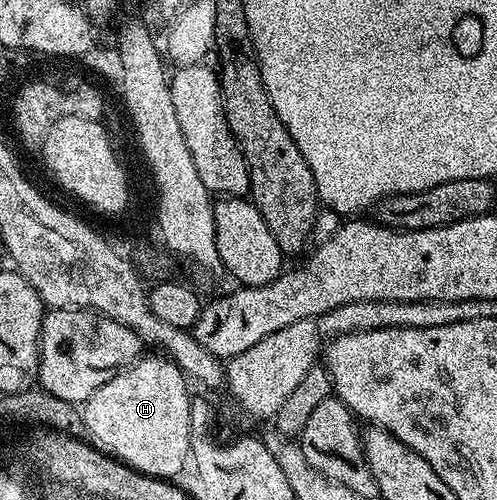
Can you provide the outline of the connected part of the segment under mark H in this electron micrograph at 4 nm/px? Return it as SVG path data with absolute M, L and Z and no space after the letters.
M145 354L136 360L131 367L116 372L116 376L106 385L94 389L90 397L82 404L87 438L93 447L111 455L113 459L120 460L135 471L144 475L155 475L157 479L171 480L184 467L184 462L189 462L194 428L192 426L193 400L188 399L189 380L186 378L179 365L167 357L159 354Z

